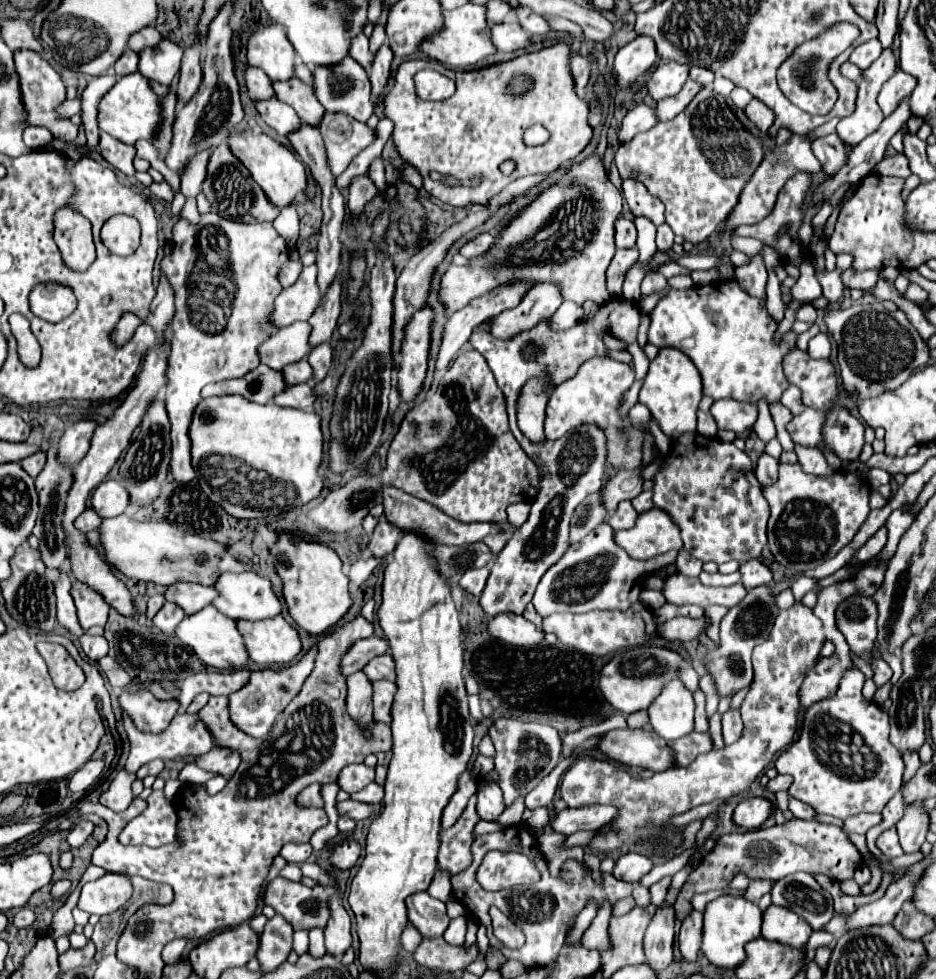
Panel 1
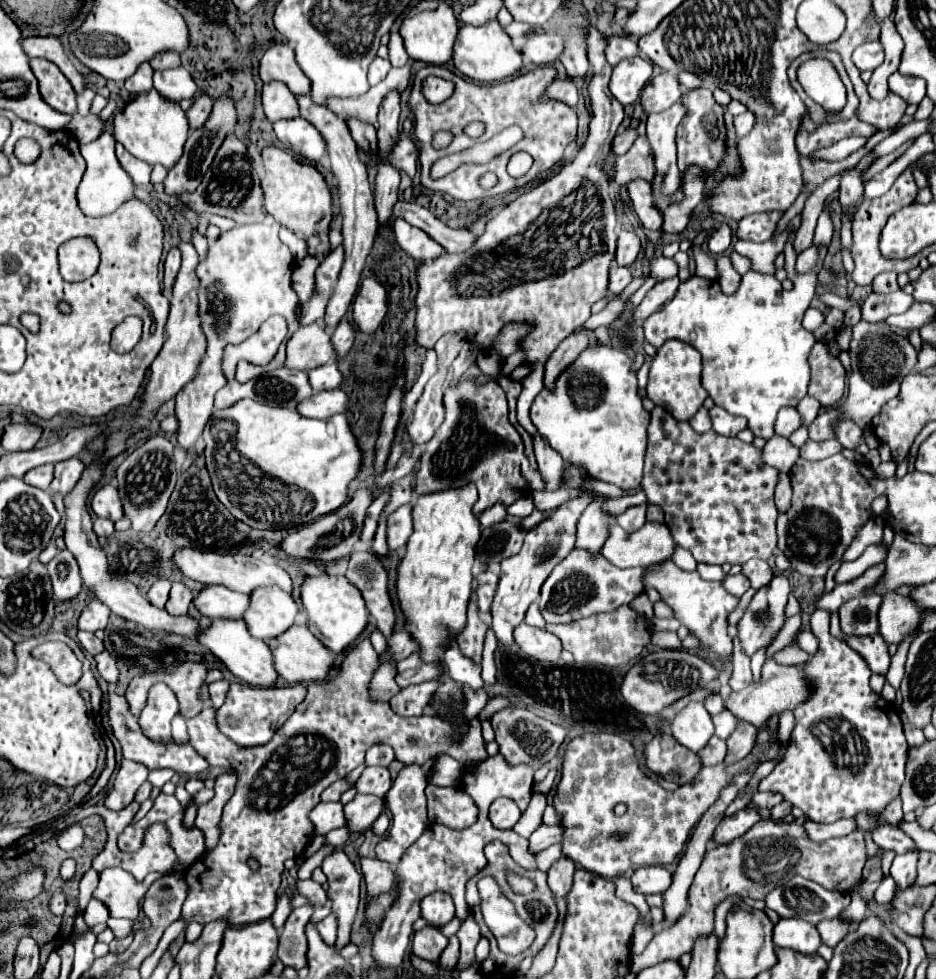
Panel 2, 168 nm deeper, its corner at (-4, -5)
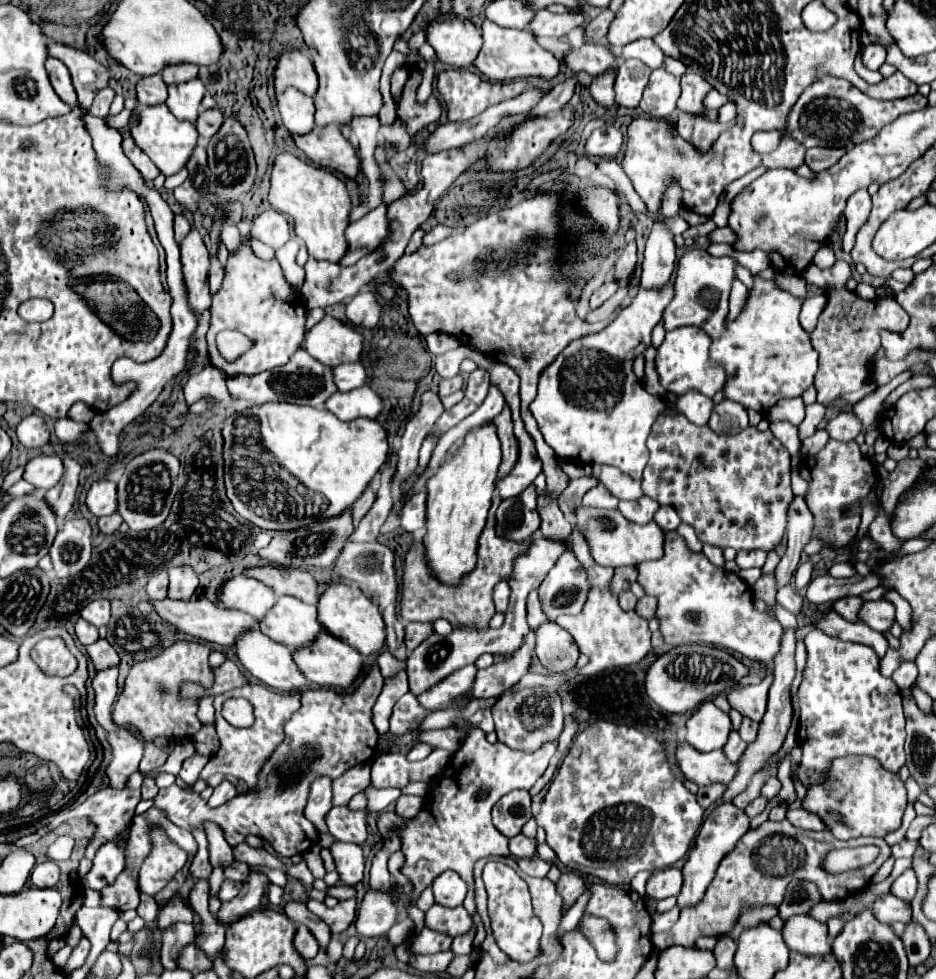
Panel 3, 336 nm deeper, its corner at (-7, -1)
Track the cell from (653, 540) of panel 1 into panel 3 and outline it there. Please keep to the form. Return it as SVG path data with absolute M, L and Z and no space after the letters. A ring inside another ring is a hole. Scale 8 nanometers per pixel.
M578 508L576 510L576 526L584 534L586 542L590 544L590 556L594 560L614 560L614 564L600 564L600 566L638 566L644 560L658 560L662 558L662 542L664 532L658 528L656 522L640 526L630 522L622 516L620 510L604 510L604 508Z

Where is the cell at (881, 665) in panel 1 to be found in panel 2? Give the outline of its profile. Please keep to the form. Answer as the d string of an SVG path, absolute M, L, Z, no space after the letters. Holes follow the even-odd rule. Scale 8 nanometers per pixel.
M879 634L867 636L867 638L845 638L845 642L855 652L859 652L863 656L863 660L867 662L871 672L887 674L889 664L891 664L891 656L887 652L887 644L883 642L883 638Z

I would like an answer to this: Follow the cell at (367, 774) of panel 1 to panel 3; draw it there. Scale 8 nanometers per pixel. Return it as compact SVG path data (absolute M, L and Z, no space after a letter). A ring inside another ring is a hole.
M440 748L420 762L410 762L402 752L386 752L372 762L372 784L378 788L404 788L410 782L428 782L446 768L448 760L450 752Z

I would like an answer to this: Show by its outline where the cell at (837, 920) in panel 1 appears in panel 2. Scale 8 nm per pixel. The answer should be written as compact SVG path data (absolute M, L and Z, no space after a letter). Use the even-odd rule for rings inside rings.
M888 876L884 877L879 884L874 894L874 900L877 904L887 904L894 896L896 883L891 876Z

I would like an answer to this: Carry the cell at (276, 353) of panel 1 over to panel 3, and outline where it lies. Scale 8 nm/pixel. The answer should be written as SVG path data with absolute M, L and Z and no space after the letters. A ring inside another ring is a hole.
M326 316L310 332L306 332L304 348L322 364L334 368L344 362L360 360L364 336L350 324L344 324L334 316Z

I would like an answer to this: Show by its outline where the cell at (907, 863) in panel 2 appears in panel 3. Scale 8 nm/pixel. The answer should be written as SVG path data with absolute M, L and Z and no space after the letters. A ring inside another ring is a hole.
M906 870L904 874L900 874L900 878L896 878L892 882L892 888L890 888L890 894L894 894L896 898L904 900L904 902L912 902L914 894L916 894L916 888L918 888L918 880L916 880L916 874L914 870Z

